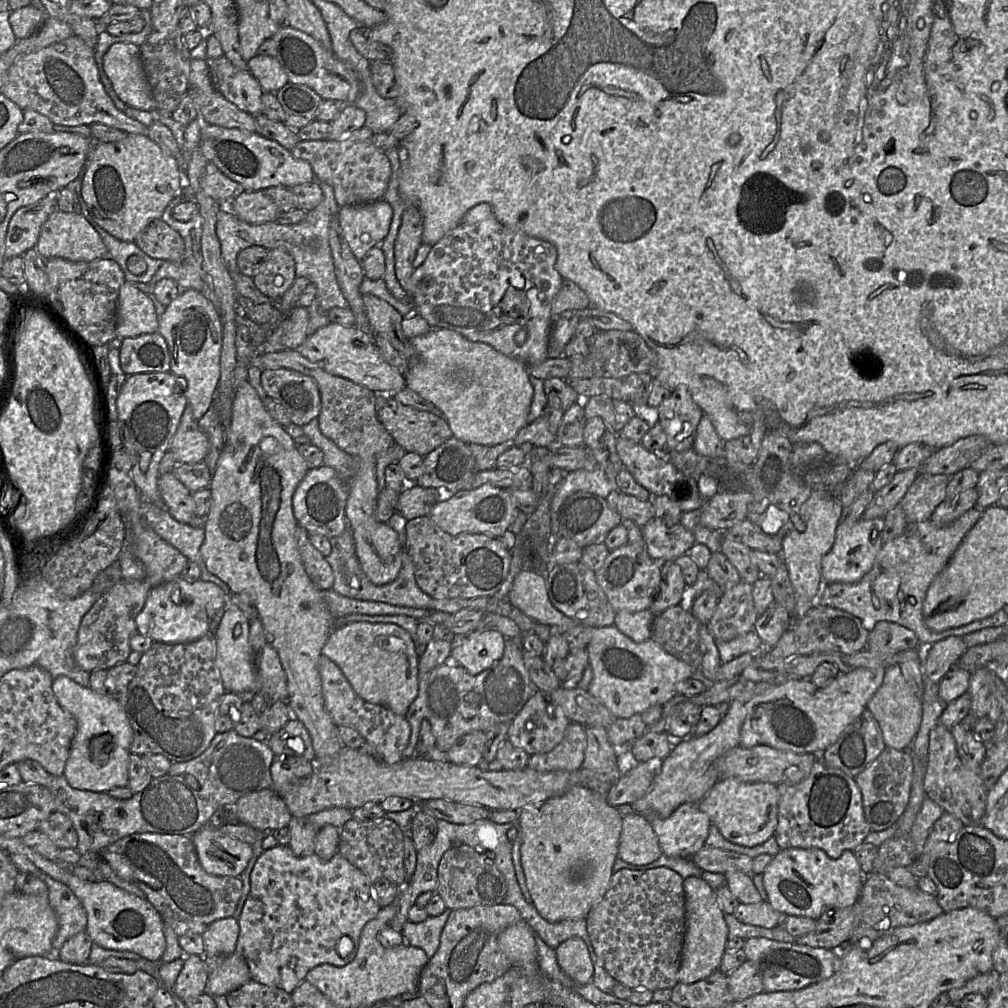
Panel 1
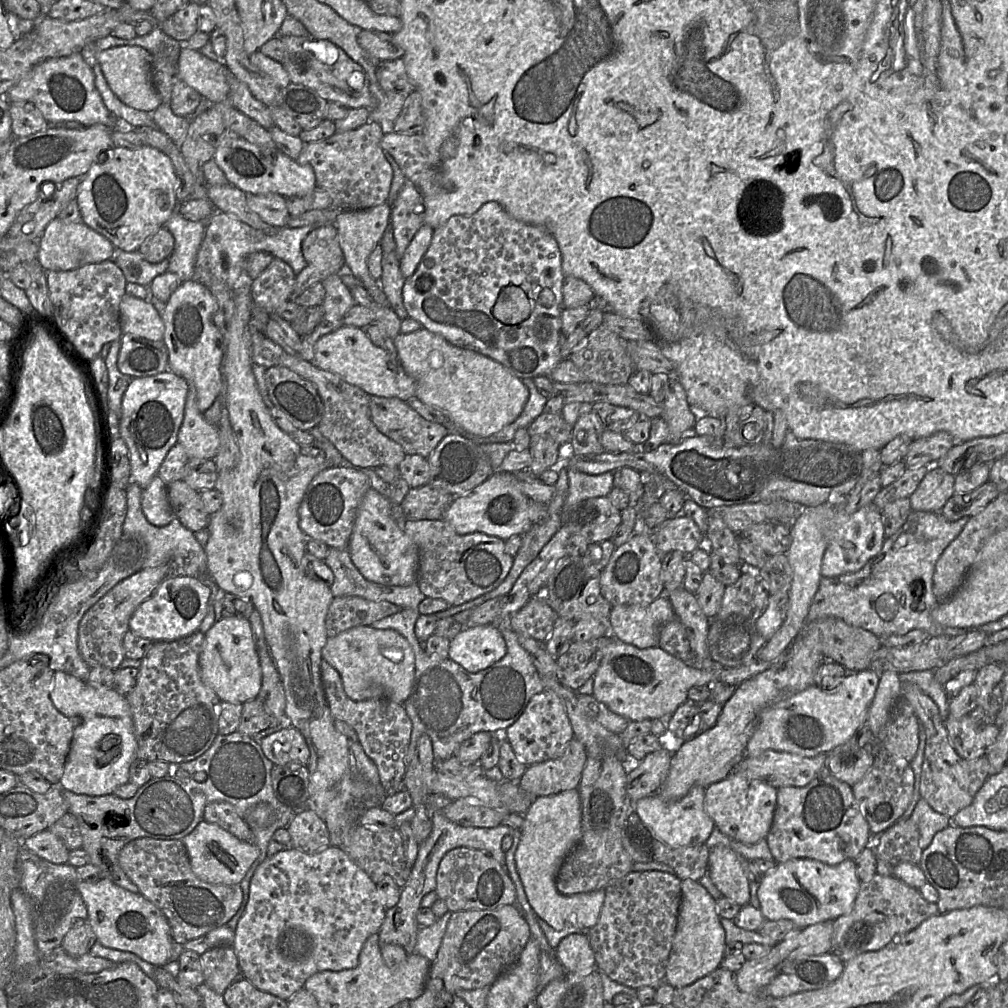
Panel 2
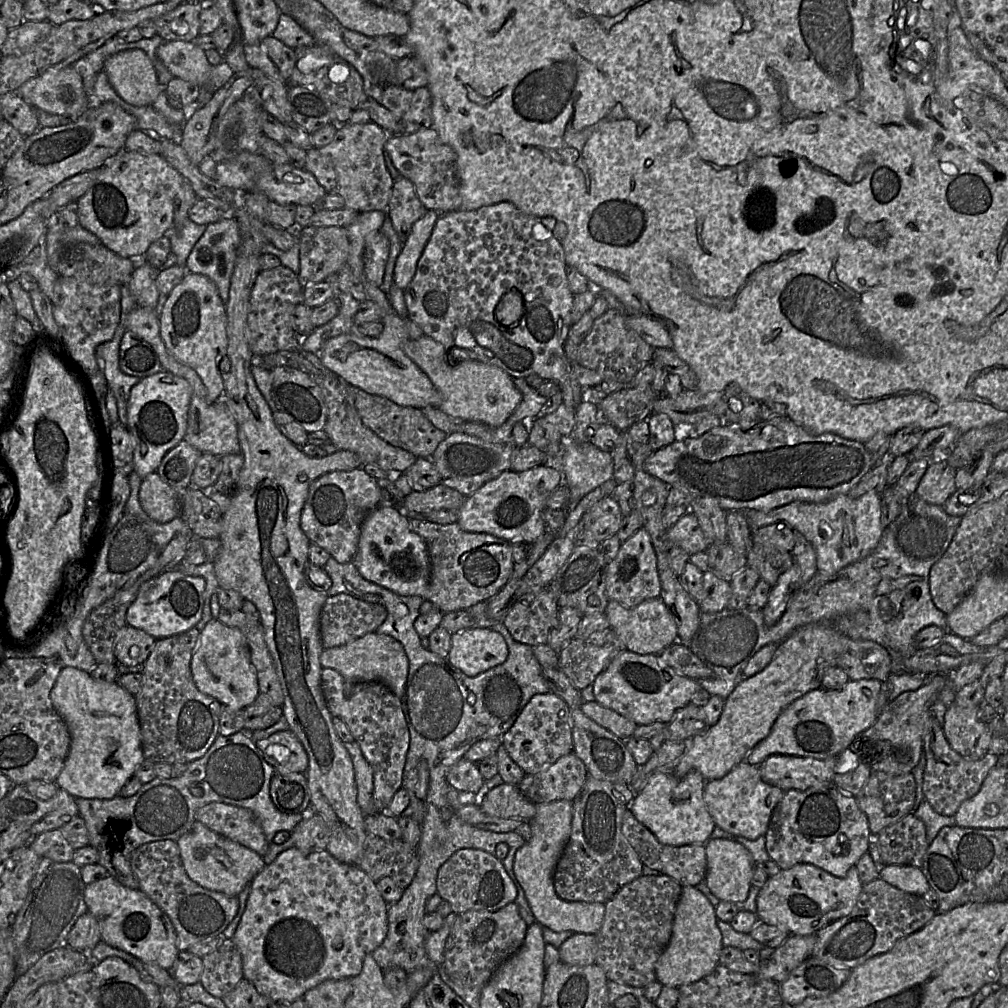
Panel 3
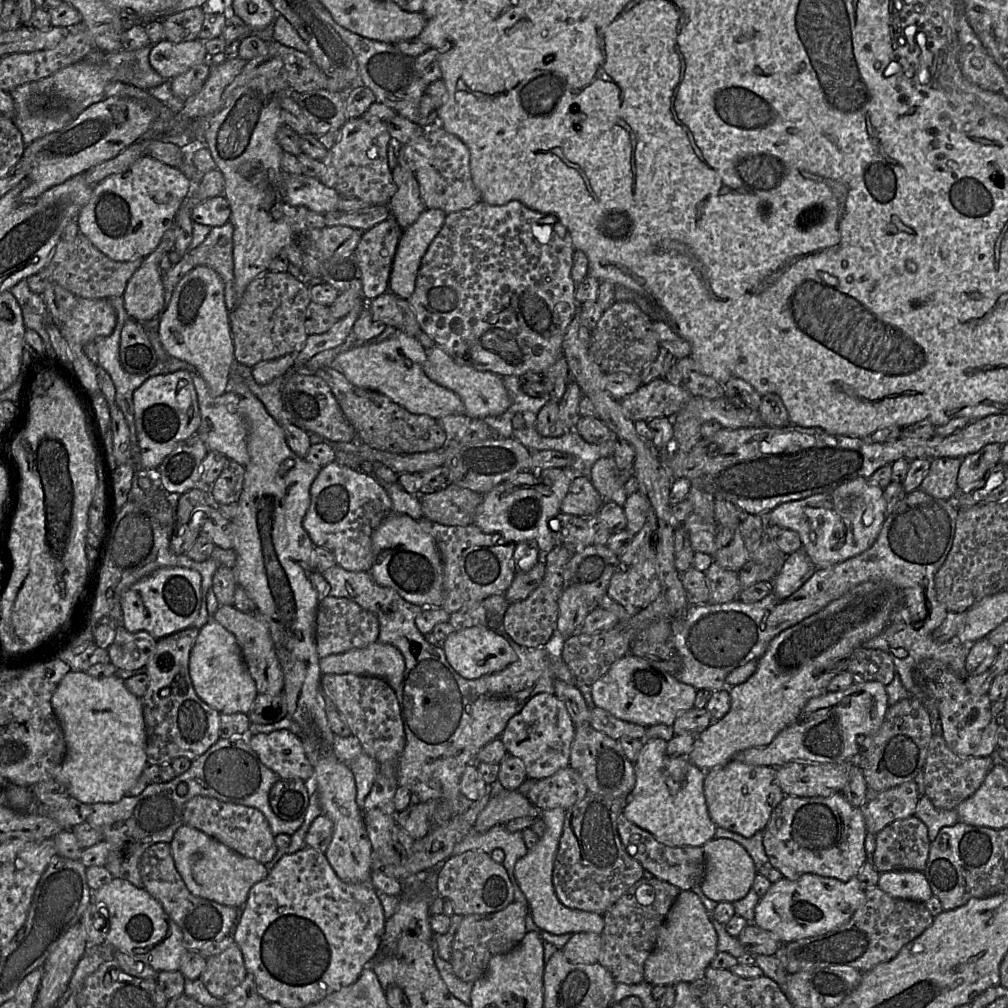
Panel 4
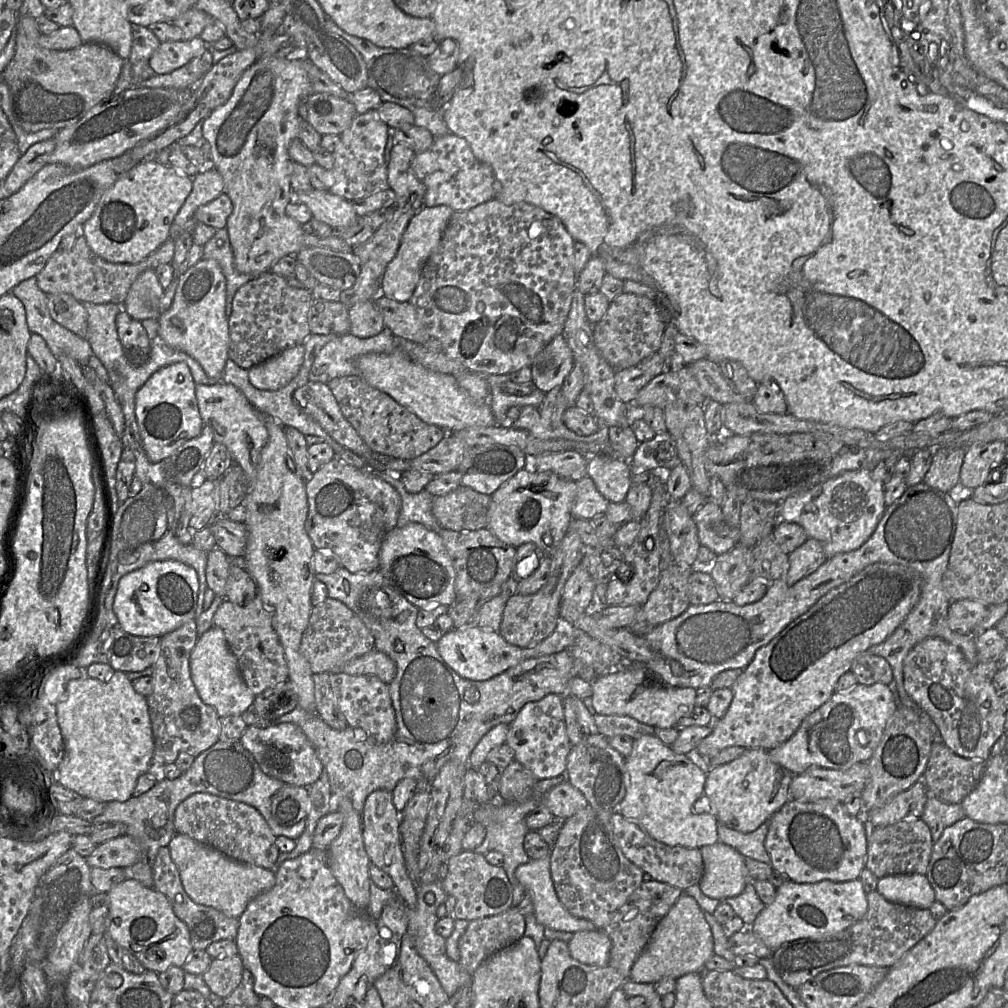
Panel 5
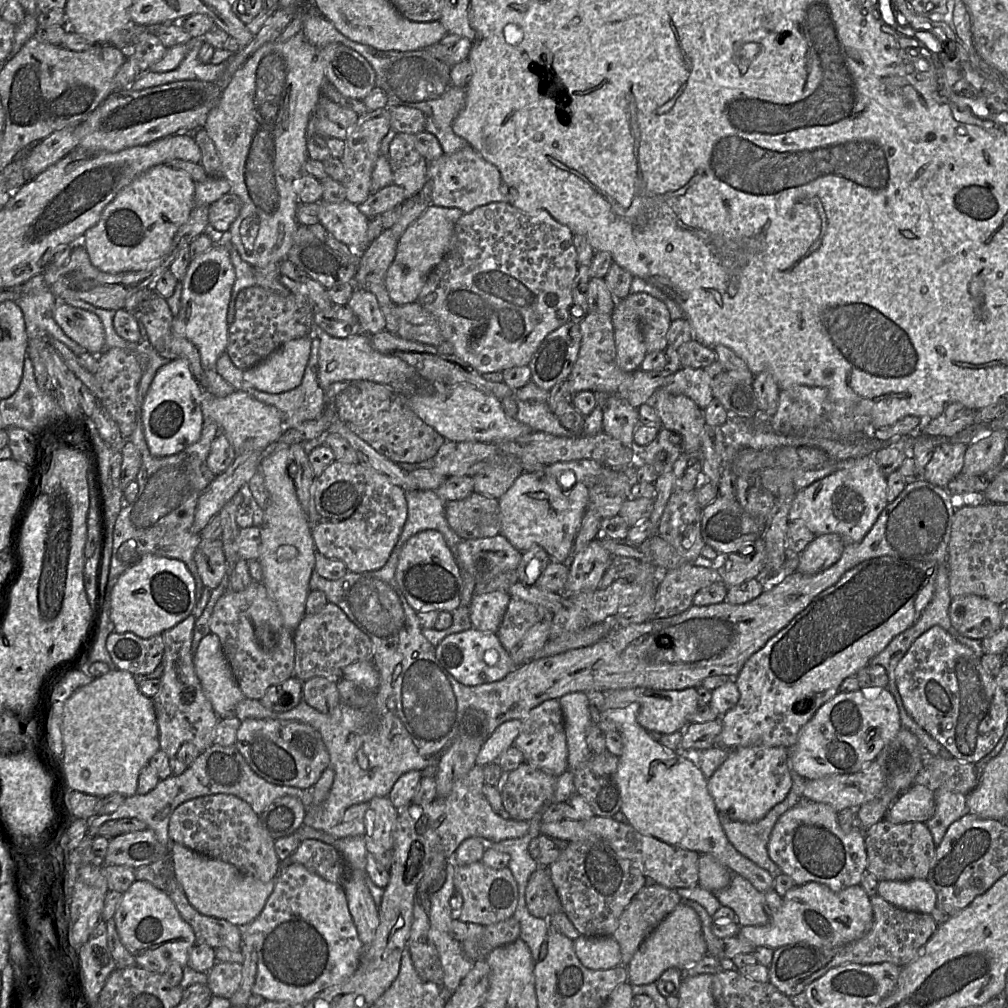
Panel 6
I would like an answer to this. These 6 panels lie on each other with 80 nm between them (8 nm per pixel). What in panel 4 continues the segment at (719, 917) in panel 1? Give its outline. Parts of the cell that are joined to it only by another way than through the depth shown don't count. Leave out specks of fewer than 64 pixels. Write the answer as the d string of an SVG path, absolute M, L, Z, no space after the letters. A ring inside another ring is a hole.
M691 889L680 891L659 927L655 946L644 963L644 981L653 985L691 983L701 977L717 954L717 933L700 898Z

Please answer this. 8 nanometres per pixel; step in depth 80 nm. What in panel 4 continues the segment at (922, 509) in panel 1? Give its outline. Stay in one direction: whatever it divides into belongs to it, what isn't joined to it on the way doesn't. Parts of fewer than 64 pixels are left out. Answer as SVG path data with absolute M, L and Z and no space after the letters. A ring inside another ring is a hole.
M961 458L931 459L929 471L918 489L934 498L952 499L958 493L957 478L961 462Z

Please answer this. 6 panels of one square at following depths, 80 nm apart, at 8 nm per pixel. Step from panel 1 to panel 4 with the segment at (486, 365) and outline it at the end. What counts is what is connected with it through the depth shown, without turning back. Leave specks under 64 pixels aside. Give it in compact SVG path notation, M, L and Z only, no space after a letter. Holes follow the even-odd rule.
M437 345L426 350L423 369L433 382L453 391L460 397L464 406L464 415L468 417L483 419L487 416L499 416L511 405L511 399L504 386L502 376L460 365Z

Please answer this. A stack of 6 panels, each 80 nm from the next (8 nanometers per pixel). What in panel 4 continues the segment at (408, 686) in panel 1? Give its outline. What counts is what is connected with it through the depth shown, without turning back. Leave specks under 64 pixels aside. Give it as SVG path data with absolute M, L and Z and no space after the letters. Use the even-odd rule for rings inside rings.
M376 641L364 648L320 658L319 667L322 674L380 677L395 691L402 682L405 661L399 649Z

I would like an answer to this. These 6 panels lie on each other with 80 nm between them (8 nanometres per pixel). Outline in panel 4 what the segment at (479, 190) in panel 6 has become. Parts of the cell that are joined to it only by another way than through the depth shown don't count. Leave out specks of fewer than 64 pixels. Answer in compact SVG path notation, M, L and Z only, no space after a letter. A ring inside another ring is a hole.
M438 123L425 129L425 133L416 140L400 145L397 161L414 174L425 208L440 209L448 214L471 208L481 201L481 194L471 177L469 149L457 136L445 131Z

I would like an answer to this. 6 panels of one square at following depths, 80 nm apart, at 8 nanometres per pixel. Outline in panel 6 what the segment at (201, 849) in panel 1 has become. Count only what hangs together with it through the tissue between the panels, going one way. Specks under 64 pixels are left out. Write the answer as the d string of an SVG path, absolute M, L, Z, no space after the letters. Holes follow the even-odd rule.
M171 842L174 874L189 902L202 914L227 920L237 926L252 922L263 910L276 881L263 882L241 873L234 865L207 857L179 843Z

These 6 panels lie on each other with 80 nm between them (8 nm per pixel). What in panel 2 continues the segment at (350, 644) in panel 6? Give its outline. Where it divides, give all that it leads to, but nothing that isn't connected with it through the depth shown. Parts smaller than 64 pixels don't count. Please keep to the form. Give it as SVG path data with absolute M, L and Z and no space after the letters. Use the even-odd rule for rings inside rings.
M335 597L327 611L325 628L328 638L358 626L371 626L374 622L399 612L400 607L390 602L372 602L359 597Z

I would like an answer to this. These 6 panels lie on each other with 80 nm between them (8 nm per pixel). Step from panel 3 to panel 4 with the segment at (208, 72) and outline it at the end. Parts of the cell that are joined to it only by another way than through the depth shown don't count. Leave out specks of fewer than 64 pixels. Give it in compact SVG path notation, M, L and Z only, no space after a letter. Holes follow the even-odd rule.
M165 39L154 45L149 61L159 75L171 80L191 67L203 63L206 54L207 50L200 39L180 43Z

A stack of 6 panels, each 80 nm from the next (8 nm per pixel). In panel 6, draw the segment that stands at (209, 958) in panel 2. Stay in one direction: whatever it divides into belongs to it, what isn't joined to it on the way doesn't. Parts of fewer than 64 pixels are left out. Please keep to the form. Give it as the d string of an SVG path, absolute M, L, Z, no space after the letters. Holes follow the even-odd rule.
M217 961L207 972L211 992L215 996L229 999L240 987L242 963Z

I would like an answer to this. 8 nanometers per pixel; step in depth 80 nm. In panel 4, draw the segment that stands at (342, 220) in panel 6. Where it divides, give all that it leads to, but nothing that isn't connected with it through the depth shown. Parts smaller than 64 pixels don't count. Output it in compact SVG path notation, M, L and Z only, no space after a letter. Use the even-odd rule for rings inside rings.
M284 174L285 204L304 206L318 214L337 210L340 195L324 186L319 179L303 174Z

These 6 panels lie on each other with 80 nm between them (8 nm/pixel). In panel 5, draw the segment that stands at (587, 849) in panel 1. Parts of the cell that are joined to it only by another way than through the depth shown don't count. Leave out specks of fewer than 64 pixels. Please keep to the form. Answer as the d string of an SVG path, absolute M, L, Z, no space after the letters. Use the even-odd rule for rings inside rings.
M551 852L539 859L519 865L515 875L533 901L534 916L545 928L578 932L594 930L595 925L570 914L560 902L550 873Z

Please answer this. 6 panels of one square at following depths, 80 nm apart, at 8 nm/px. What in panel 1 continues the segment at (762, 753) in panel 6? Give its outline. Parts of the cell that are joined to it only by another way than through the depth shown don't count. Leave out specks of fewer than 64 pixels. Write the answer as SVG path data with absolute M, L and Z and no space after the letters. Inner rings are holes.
M738 778L719 780L699 803L722 836L732 843L754 847L774 836L778 823L779 791L770 782L745 782Z

